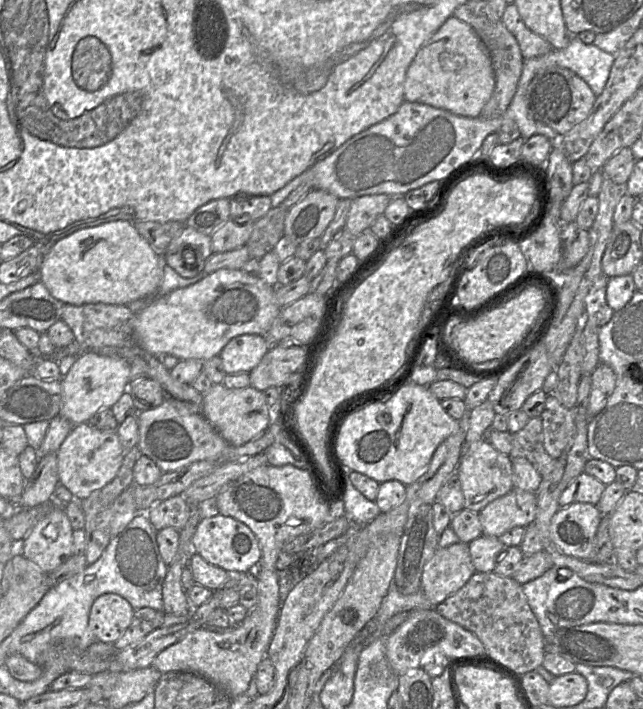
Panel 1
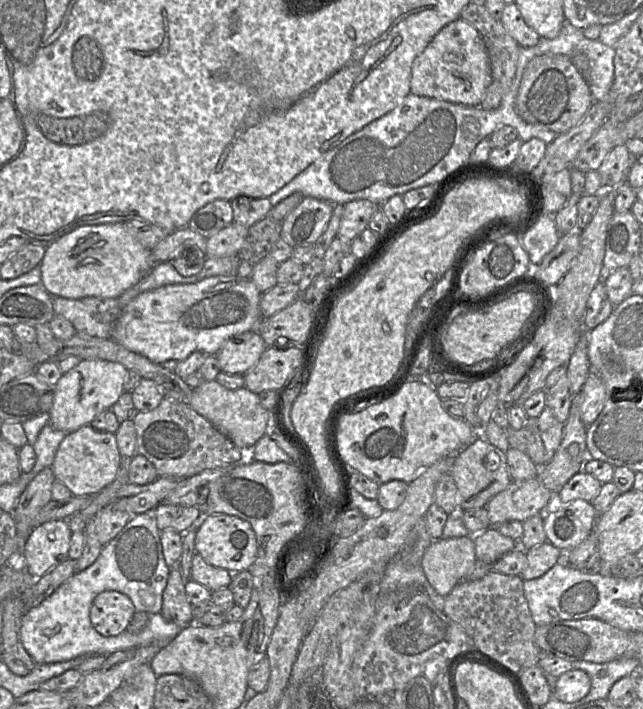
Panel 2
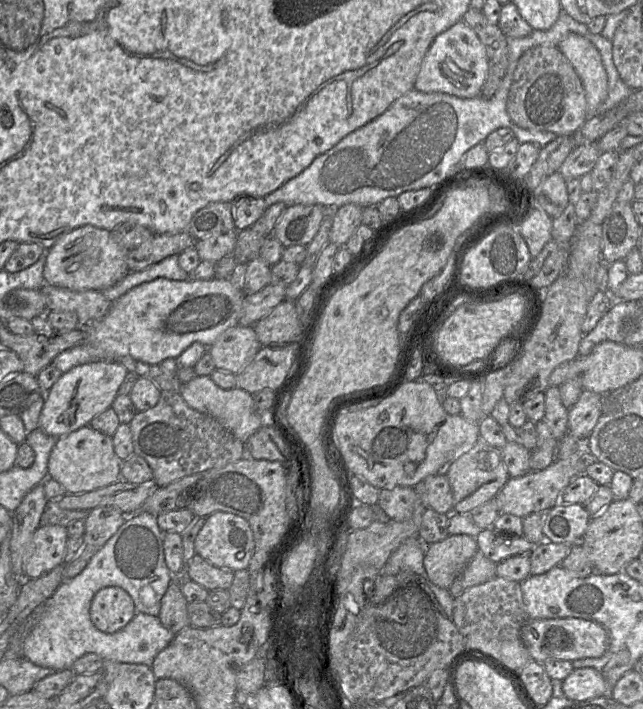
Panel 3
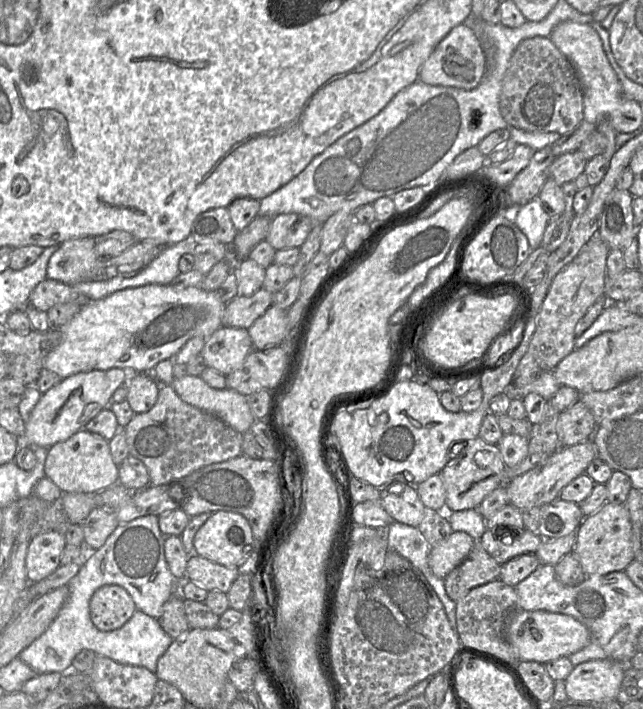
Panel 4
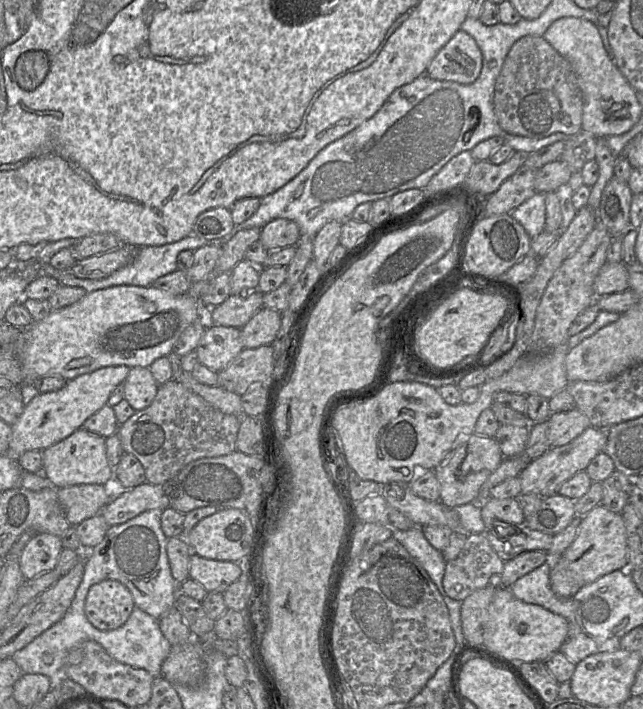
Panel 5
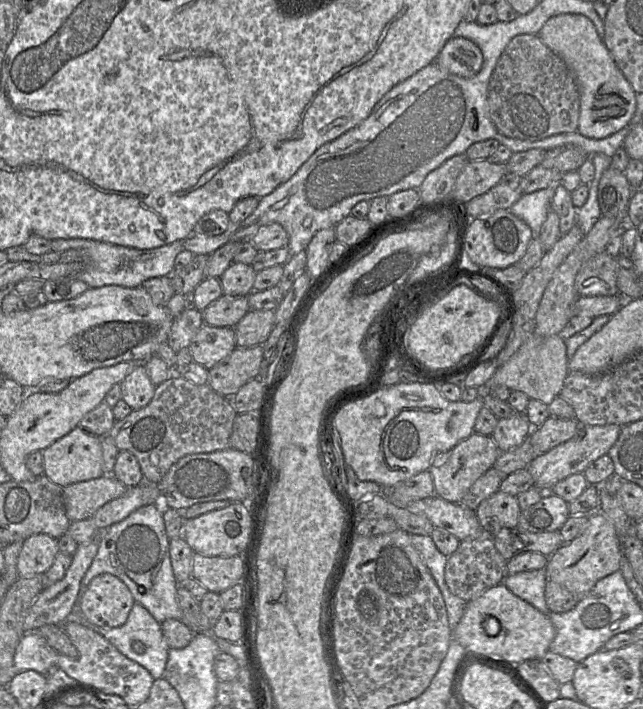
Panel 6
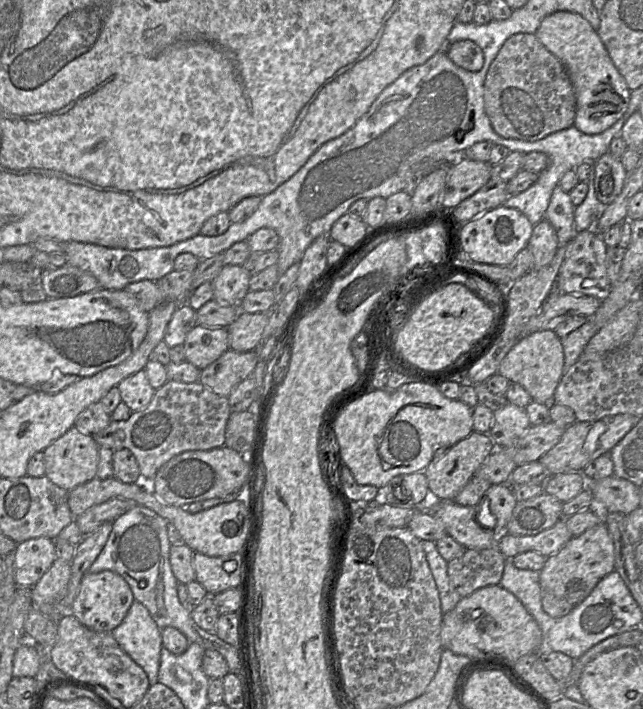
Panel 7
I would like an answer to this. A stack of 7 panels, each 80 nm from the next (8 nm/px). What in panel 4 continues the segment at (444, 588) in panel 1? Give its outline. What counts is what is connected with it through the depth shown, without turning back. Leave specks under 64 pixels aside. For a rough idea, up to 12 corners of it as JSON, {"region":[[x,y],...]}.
{"region":[[452,532],[432,546],[428,563],[444,579],[469,555],[474,539]]}

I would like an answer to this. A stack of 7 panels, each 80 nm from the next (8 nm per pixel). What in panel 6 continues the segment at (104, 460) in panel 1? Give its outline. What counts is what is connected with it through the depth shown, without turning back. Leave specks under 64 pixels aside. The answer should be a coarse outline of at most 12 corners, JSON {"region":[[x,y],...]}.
{"region":[[79,426],[43,450],[60,487],[105,475],[101,438]]}

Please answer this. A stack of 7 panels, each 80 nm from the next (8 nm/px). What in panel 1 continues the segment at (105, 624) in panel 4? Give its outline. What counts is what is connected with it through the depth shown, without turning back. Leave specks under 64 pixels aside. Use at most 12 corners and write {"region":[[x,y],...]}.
{"region":[[105,593],[92,604],[89,628],[115,643],[130,626],[134,608]]}

